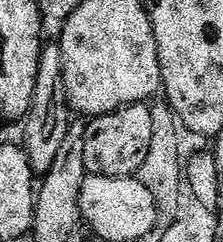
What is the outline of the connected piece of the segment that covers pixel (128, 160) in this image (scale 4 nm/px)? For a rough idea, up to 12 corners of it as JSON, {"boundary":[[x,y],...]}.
{"boundary":[[148,103],[95,116],[85,169],[135,176],[150,152]]}

